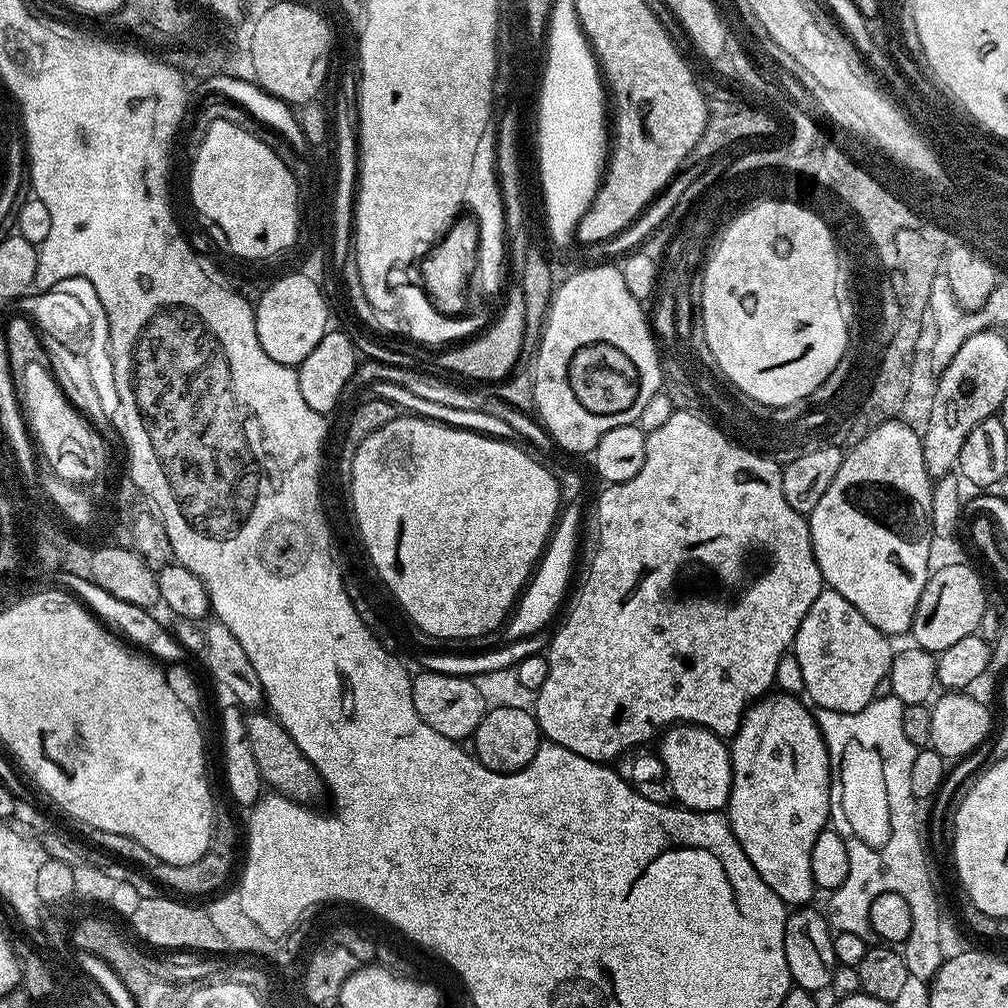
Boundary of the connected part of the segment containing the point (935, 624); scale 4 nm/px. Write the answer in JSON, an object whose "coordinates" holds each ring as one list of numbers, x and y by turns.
{"coordinates":[[971,563,949,566,944,570,931,573,922,590,922,598,918,598,918,606,914,610,910,636,919,648,933,654,939,654,954,646,967,636,977,635,984,609,989,607,990,600,984,593,984,584,980,576,971,568]]}

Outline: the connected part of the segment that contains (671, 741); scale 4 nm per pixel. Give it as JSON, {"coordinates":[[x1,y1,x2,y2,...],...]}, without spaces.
{"coordinates":[[679,723,659,737,659,744,658,755,677,805,691,808,693,812,718,812,727,805,732,789,732,758,729,745,721,737,699,724]]}

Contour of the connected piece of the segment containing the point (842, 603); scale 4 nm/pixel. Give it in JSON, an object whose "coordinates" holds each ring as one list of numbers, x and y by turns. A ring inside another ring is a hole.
{"coordinates":[[825,587,814,598,814,606,806,610,802,626,798,626,794,654,802,666,802,682,807,699,816,708,835,712,857,712,875,700,882,685,889,679,893,641,878,631,842,594]]}

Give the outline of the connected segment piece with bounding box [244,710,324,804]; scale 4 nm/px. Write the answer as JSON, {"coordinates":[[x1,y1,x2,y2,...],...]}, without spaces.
{"coordinates":[[256,710,245,715,244,725,260,779,267,787,270,785,273,791,301,804,311,803,310,800,316,799,321,792,323,794,324,783,320,772,302,754,302,750,298,749,298,742,290,738,290,734,275,716,264,710]]}

